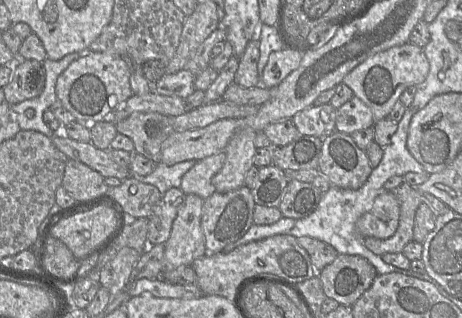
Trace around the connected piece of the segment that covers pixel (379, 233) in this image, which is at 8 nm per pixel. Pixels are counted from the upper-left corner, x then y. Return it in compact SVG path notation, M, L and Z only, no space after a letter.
M386 191L378 195L371 209L356 222L355 229L360 237L387 239L397 230L400 204L396 196Z

